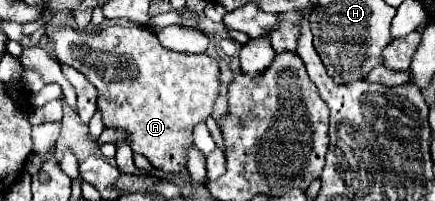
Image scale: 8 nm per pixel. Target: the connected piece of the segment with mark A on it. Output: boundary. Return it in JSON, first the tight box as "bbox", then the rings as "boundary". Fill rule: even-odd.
{"bbox":[40,23,220,173],"boundary":[[[42,23],[40,29],[48,35],[60,63],[68,63],[80,73],[84,73],[98,89],[98,107],[106,127],[126,129],[130,133],[130,143],[134,153],[146,155],[146,159],[164,173],[178,173],[186,165],[186,147],[192,143],[192,129],[196,123],[206,121],[212,113],[212,105],[218,93],[220,71],[218,63],[208,55],[176,53],[160,45],[154,31],[148,27],[120,27],[112,25],[88,33],[84,29],[74,29],[68,25]]]}

